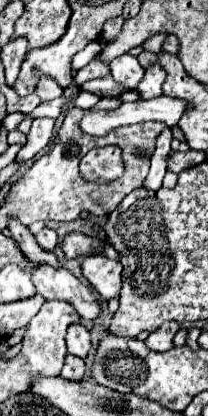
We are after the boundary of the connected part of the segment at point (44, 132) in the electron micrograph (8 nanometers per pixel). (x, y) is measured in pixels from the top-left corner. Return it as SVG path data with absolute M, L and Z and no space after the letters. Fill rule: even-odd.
M42 117L42 119L34 119L32 121L32 129L28 133L28 141L26 145L18 151L16 155L16 163L24 163L28 159L32 159L38 151L42 151L50 137L52 137L52 127L54 127L54 119L48 119L48 117Z

